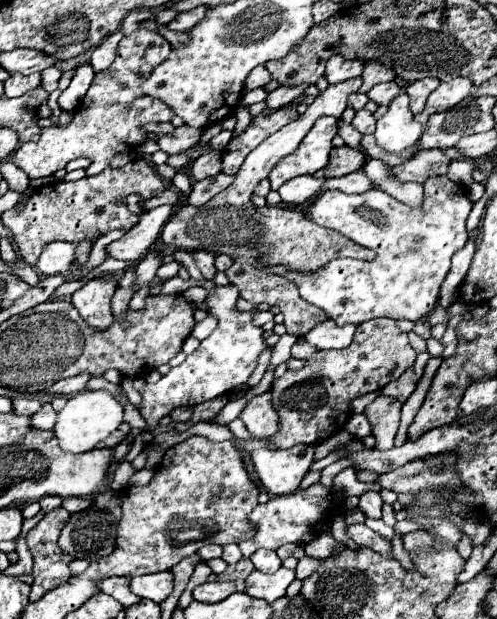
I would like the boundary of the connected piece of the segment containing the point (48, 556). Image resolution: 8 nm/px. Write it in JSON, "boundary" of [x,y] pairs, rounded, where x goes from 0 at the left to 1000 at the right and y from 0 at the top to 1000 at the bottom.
{"boundary":[[[115,821],[107,827],[95,827],[91,837],[54,863],[54,879],[66,895],[68,908],[62,926],[68,937],[62,943],[62,963],[58,963],[62,973],[74,973],[91,956],[123,947],[143,934],[139,908],[151,901],[143,901],[143,895],[127,895],[127,889],[119,889],[119,879],[115,879],[119,856],[127,856],[127,843],[135,843],[135,837],[143,837],[143,830],[131,821]]]}

